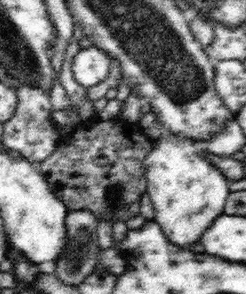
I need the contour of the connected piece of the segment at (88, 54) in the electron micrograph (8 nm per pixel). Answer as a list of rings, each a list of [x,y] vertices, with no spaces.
[[[96,46],[82,48],[72,59],[71,70],[82,87],[92,87],[108,77],[110,57]]]

